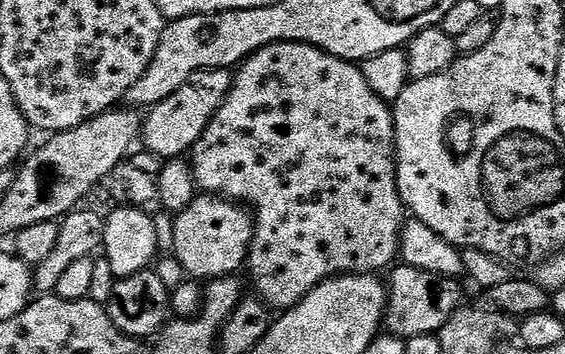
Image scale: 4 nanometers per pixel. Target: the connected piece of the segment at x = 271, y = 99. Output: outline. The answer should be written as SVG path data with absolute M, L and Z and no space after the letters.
M273 44L267 48L261 48L256 54L242 61L234 76L234 85L230 87L230 93L226 95L226 100L218 107L218 112L211 118L210 125L194 144L193 156L194 183L203 193L241 202L252 209L254 240L250 243L248 272L250 268L250 280L254 283L255 290L259 292L255 293L262 303L271 309L285 310L296 307L317 284L322 284L333 276L378 274L381 273L381 268L389 269L399 259L404 205L398 193L394 114L391 105L381 100L376 90L372 90L372 86L368 86L368 78L364 78L361 67L357 63L341 60L339 56L328 54L324 49L311 44Z

